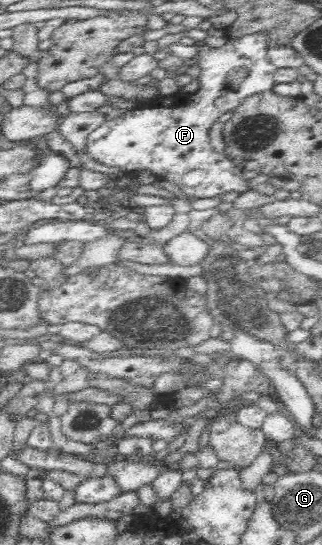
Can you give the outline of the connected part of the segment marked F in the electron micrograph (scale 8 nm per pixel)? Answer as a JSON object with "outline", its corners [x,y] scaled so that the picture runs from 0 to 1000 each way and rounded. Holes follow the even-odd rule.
{"outline":[[[804,57],[780,61],[742,70],[705,70],[702,79],[674,88],[661,88],[630,79],[618,84],[609,108],[609,119],[621,123],[615,138],[618,163],[596,172],[575,171],[568,185],[543,189],[543,200],[531,204],[525,215],[525,200],[512,193],[519,178],[494,182],[488,189],[475,189],[466,196],[413,198],[398,206],[382,206],[357,218],[326,220],[301,237],[292,237],[273,250],[261,253],[261,277],[280,284],[280,290],[301,299],[314,299],[332,306],[370,306],[385,317],[416,321],[429,312],[463,312],[469,319],[500,330],[522,330],[531,338],[550,341],[571,356],[609,365],[630,361],[683,360],[720,350],[748,352],[748,356],[780,350],[786,339],[770,339],[770,330],[752,327],[755,310],[736,306],[693,279],[668,279],[649,264],[649,235],[680,215],[705,204],[727,202],[764,178],[842,165],[857,154],[851,150],[851,134],[857,123],[829,108],[832,81],[829,61]],[[761,123],[773,130],[773,138],[727,160],[699,149],[699,139],[717,127]],[[590,314],[630,314],[630,328],[606,339],[587,343],[575,339],[568,325]]]}

